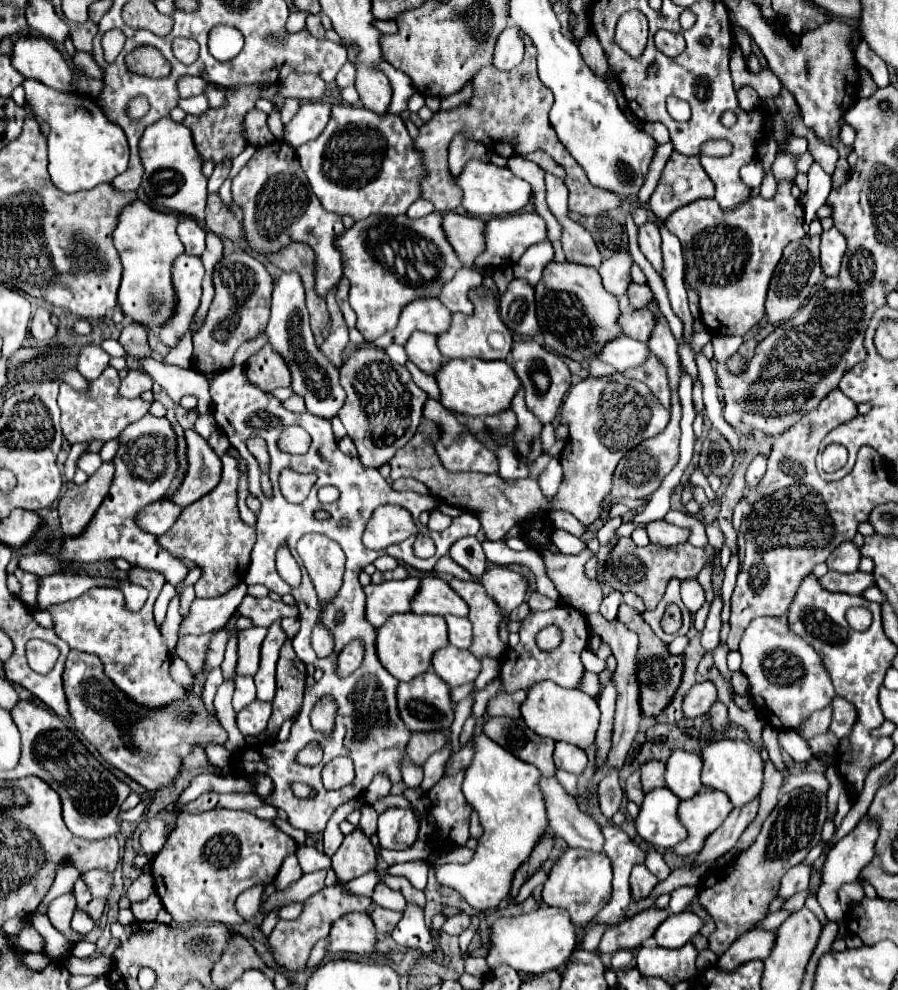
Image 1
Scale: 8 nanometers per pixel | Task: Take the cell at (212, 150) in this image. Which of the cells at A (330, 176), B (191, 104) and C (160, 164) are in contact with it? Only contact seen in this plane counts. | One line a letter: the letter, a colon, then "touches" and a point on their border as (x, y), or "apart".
A: apart
B: touches (197, 114)
C: touches (193, 141)

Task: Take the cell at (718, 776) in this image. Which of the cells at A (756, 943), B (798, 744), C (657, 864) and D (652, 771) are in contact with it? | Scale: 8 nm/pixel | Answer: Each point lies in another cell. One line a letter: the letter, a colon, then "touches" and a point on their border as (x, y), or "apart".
A: apart
B: apart
C: apart
D: apart

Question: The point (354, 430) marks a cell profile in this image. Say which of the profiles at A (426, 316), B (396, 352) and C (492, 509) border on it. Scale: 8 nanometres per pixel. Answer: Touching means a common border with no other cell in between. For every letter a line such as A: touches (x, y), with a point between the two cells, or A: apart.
A: touches (377, 347)
B: touches (391, 359)
C: touches (407, 441)

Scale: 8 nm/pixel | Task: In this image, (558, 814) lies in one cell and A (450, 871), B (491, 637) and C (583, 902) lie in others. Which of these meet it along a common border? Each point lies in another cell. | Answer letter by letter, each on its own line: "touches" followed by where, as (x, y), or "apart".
A: touches (544, 803)
B: apart
C: touches (585, 849)

